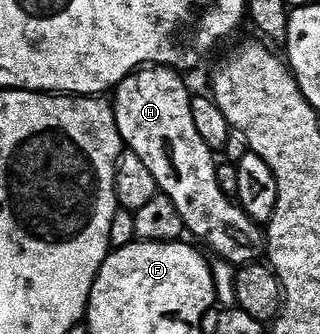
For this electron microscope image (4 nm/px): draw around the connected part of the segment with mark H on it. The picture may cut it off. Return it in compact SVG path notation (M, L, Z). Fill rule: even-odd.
M146 65L121 79L110 99L117 132L124 147L153 172L158 193L173 200L192 239L200 238L208 251L223 257L224 263L254 262L265 250L264 227L252 220L232 195L221 192L215 171L217 158L193 125L193 94L187 91L183 78L172 67Z

